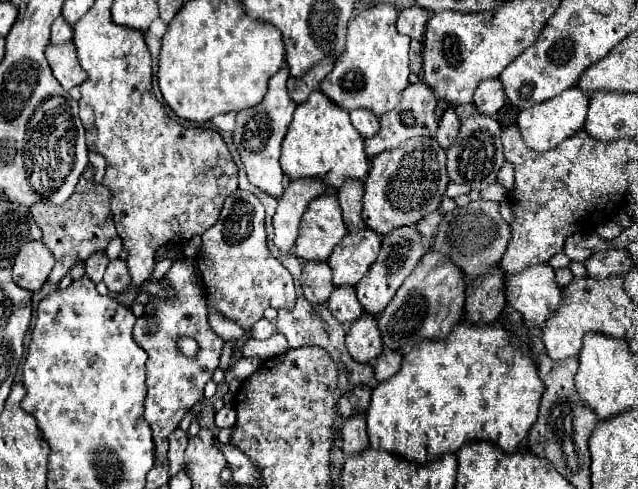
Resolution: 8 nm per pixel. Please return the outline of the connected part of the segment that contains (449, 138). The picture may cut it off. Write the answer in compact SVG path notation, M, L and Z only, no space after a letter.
M450 106L450 108L442 114L442 118L440 118L440 122L438 122L438 132L436 132L438 144L440 144L442 148L448 148L448 146L454 142L454 138L456 138L456 134L458 134L458 128L460 128L460 118L456 116L454 106Z

